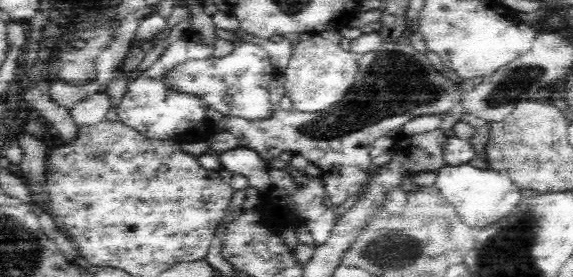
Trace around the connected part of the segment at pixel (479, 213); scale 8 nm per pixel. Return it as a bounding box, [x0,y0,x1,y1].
[435,165,523,229]

